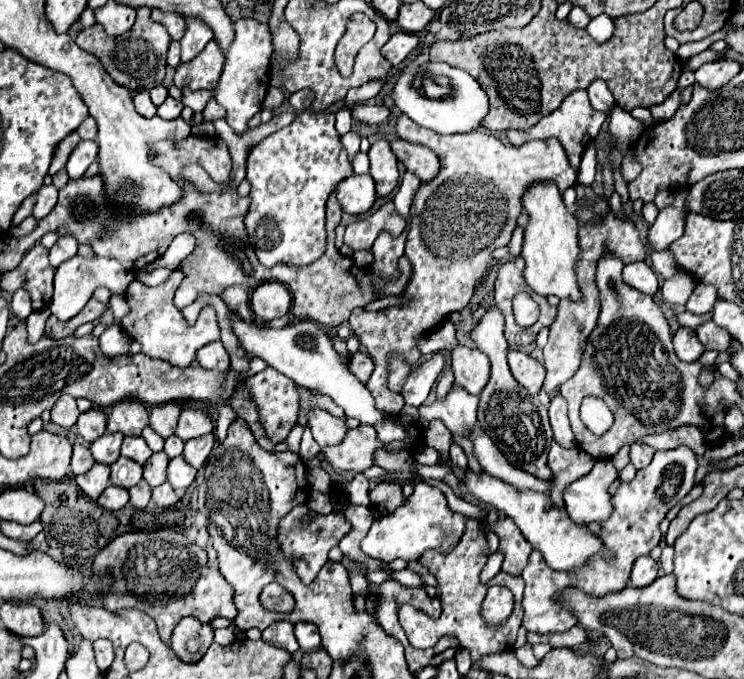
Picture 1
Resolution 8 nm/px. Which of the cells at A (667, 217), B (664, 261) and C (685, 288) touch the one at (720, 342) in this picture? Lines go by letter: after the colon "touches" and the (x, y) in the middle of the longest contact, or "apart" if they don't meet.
A: apart
B: apart
C: apart

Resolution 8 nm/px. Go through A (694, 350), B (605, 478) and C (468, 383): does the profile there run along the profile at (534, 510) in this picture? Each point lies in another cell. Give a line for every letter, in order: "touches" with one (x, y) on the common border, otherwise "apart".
A: apart
B: touches (572, 519)
C: apart

